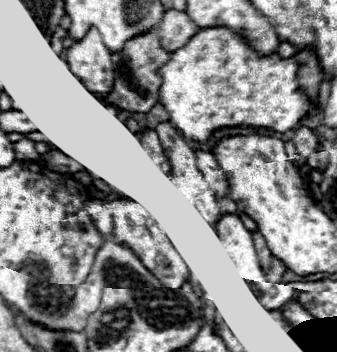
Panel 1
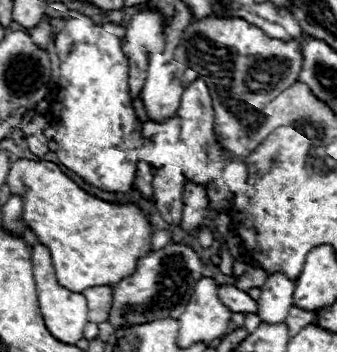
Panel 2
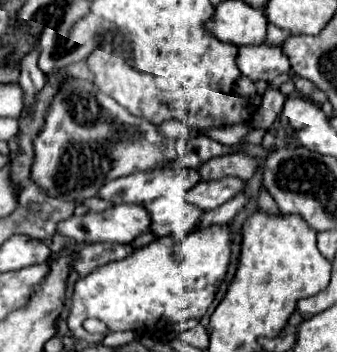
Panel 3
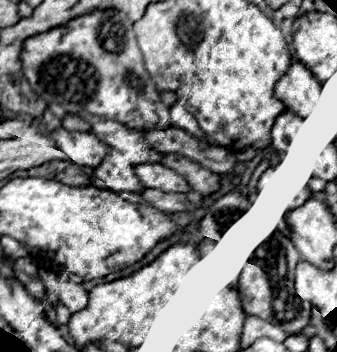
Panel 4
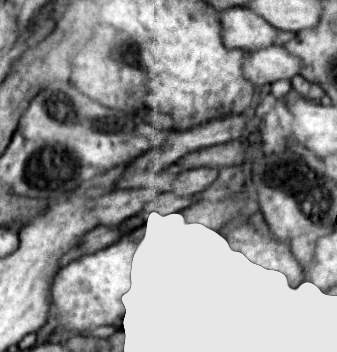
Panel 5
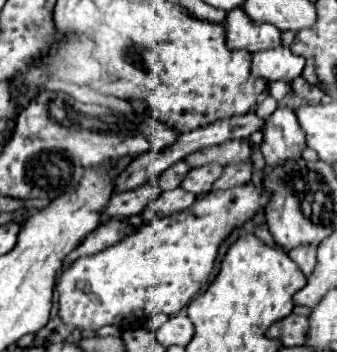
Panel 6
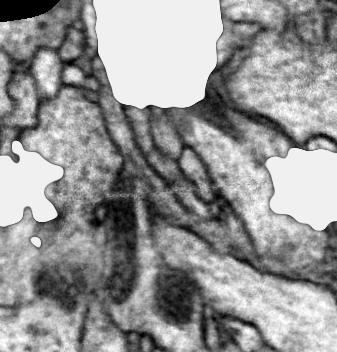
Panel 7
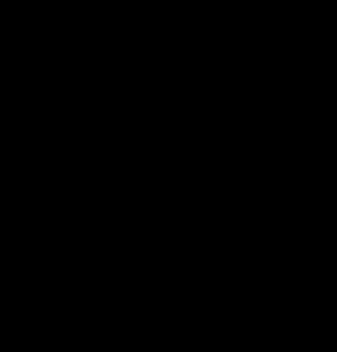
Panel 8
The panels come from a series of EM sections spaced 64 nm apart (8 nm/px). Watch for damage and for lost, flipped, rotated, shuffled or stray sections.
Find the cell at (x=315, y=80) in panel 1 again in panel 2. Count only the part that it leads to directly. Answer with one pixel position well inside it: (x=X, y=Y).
(x=12, y=209)

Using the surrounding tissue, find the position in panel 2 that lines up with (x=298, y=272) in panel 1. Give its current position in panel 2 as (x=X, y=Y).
(x=89, y=14)

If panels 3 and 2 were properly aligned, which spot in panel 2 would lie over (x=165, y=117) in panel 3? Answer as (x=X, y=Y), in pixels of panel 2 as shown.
(x=255, y=169)

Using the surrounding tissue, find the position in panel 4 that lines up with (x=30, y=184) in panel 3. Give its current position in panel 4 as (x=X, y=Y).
(x=20, y=53)

